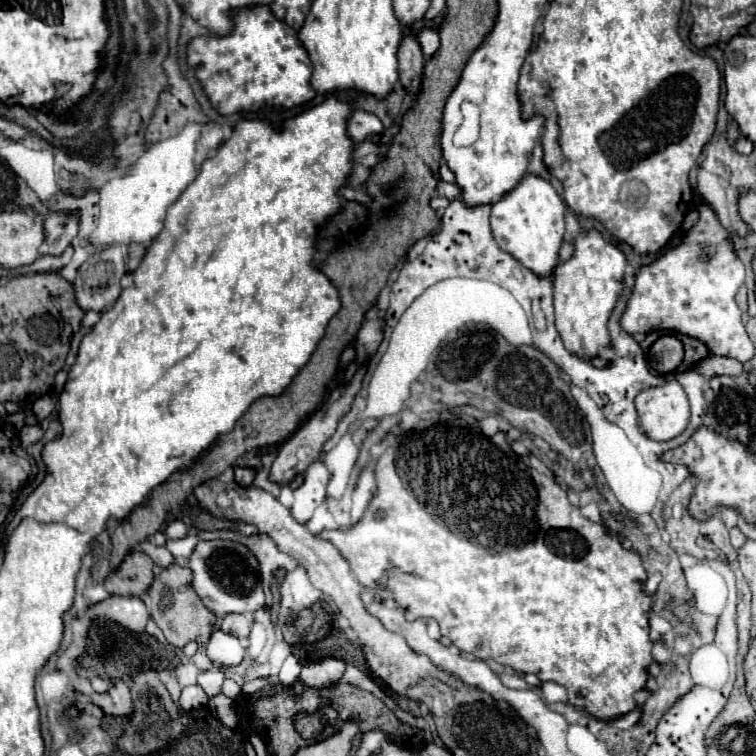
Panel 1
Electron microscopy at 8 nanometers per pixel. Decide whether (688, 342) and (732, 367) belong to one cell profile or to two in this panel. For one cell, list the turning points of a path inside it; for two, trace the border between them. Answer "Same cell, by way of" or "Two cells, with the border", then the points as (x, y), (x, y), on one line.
Two cells, with the border (694, 370), (695, 365), (697, 365), (697, 363), (701, 363), (703, 359), (707, 359), (707, 357), (710, 357), (712, 354)

